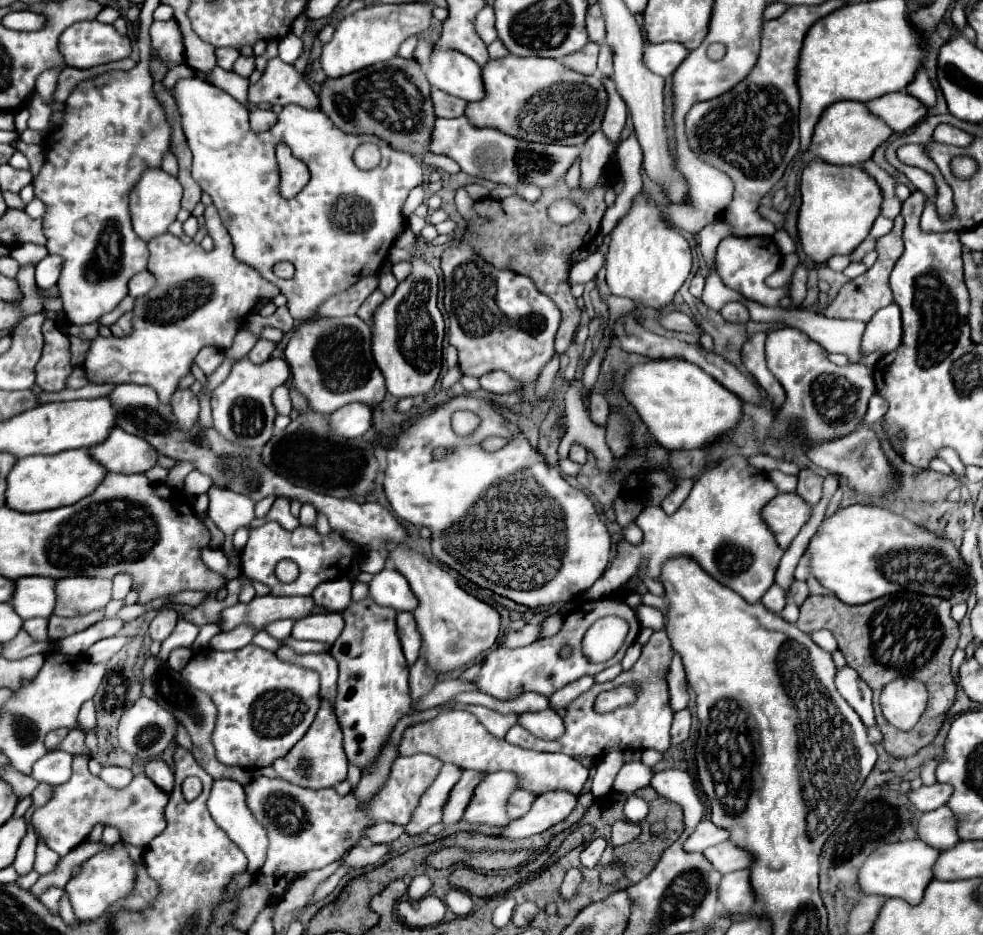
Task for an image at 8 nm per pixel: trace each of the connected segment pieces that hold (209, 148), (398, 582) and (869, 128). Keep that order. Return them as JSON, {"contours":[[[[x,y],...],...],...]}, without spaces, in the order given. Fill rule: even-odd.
{"contours":[[[[188,77],[178,79],[172,91],[188,147],[194,155],[192,177],[212,197],[214,207],[232,237],[236,259],[252,265],[264,279],[282,289],[288,299],[288,309],[296,321],[314,319],[318,315],[318,305],[356,283],[366,265],[382,265],[398,229],[404,225],[402,205],[408,193],[424,183],[422,163],[408,153],[394,151],[386,141],[374,135],[348,135],[340,131],[322,111],[308,111],[298,105],[288,105],[278,115],[278,123],[274,127],[262,133],[252,133],[246,107],[220,87],[200,77]],[[274,141],[286,143],[292,149],[292,155],[304,161],[312,175],[308,185],[292,199],[280,197],[278,191],[280,175],[274,157]],[[362,143],[374,143],[382,153],[380,165],[370,171],[358,169],[352,159],[356,147]],[[278,261],[290,261],[294,265],[296,273],[292,279],[280,279],[272,273],[272,267]]],[[[382,569],[376,573],[368,583],[368,591],[378,605],[392,607],[396,611],[414,611],[418,605],[408,581],[404,581],[396,569]]],[[[840,101],[830,105],[820,117],[814,129],[810,151],[818,159],[832,165],[860,165],[868,161],[876,151],[876,147],[880,147],[892,133],[894,131],[880,117],[874,117],[874,113],[870,113],[866,103]]]]}

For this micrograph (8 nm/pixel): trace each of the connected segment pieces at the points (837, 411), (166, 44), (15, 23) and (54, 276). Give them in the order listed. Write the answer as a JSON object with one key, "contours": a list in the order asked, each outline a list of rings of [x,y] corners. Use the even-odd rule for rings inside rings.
{"contours":[[[[788,326],[767,334],[766,361],[768,369],[774,377],[778,377],[786,391],[786,401],[774,421],[776,437],[788,437],[782,431],[786,431],[786,421],[790,417],[796,419],[796,433],[802,435],[806,443],[844,437],[852,433],[858,423],[862,423],[868,401],[874,393],[872,369],[864,363],[838,367],[828,361],[828,353],[818,343],[810,341],[810,337],[802,331]]],[[[174,19],[170,21],[154,21],[150,27],[152,49],[168,63],[180,65],[184,63],[184,49],[182,49],[182,33]]],[[[12,11],[4,17],[4,25],[10,29],[18,29],[18,31],[38,31],[42,29],[46,17],[42,14],[32,13],[32,11]]],[[[46,255],[46,259],[42,259],[36,265],[36,283],[42,289],[50,289],[52,285],[56,285],[60,269],[62,269],[62,257],[58,257],[58,255]]]]}

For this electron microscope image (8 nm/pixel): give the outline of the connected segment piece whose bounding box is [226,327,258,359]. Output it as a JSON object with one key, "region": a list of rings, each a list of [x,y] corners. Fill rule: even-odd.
{"region":[[[242,327],[238,331],[238,337],[234,337],[234,345],[230,349],[226,349],[226,357],[234,357],[234,359],[240,359],[240,357],[246,357],[250,353],[250,349],[256,345],[258,337],[252,335],[252,331],[248,331],[246,327]]]}

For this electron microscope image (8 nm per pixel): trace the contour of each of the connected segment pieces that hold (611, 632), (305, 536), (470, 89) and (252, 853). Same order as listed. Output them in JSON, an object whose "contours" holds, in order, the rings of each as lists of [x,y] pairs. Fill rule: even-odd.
{"contours":[[[[620,617],[598,619],[584,635],[582,641],[584,655],[594,663],[608,661],[624,643],[626,633],[628,633],[628,625],[624,619]]],[[[266,523],[258,529],[250,529],[250,539],[248,539],[246,547],[242,549],[240,559],[242,559],[242,563],[240,563],[242,573],[250,579],[256,579],[256,581],[268,585],[274,595],[310,595],[316,585],[336,579],[336,577],[344,577],[352,565],[354,553],[350,549],[348,541],[342,539],[338,533],[330,533],[326,537],[322,537],[312,527],[296,527],[294,531],[286,531],[278,523]],[[282,559],[290,559],[298,565],[300,575],[296,581],[282,583],[274,575],[274,569],[276,569],[278,561],[282,561]]],[[[434,51],[426,77],[432,87],[464,101],[480,101],[486,95],[482,67],[458,51]]],[[[210,793],[210,803],[220,807],[210,813],[214,823],[244,851],[248,857],[248,871],[256,873],[264,865],[268,851],[264,827],[254,819],[250,809],[246,809],[246,801],[228,801],[220,799],[218,793]]]]}

